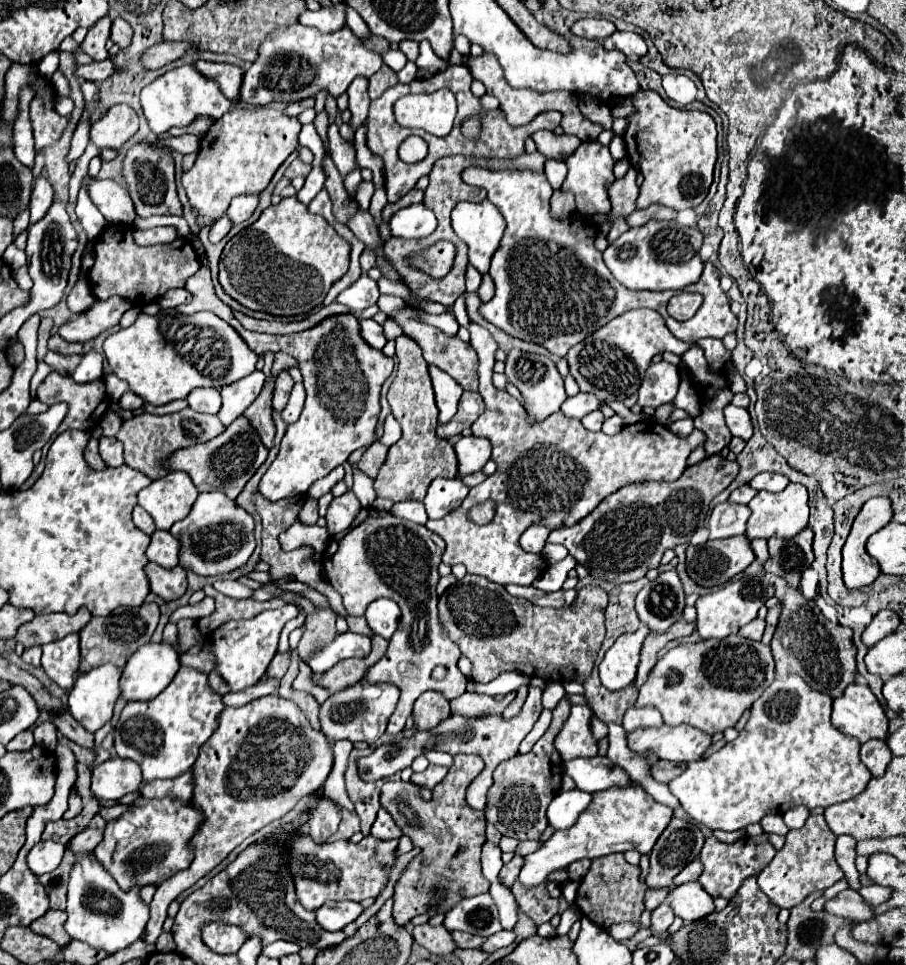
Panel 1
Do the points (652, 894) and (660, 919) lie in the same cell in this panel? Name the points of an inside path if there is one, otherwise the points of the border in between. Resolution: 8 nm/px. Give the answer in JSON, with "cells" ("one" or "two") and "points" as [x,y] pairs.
{"cells":"two","points":[[652,912],[657,907],[659,907],[659,905],[662,905],[664,902],[667,901]]}

